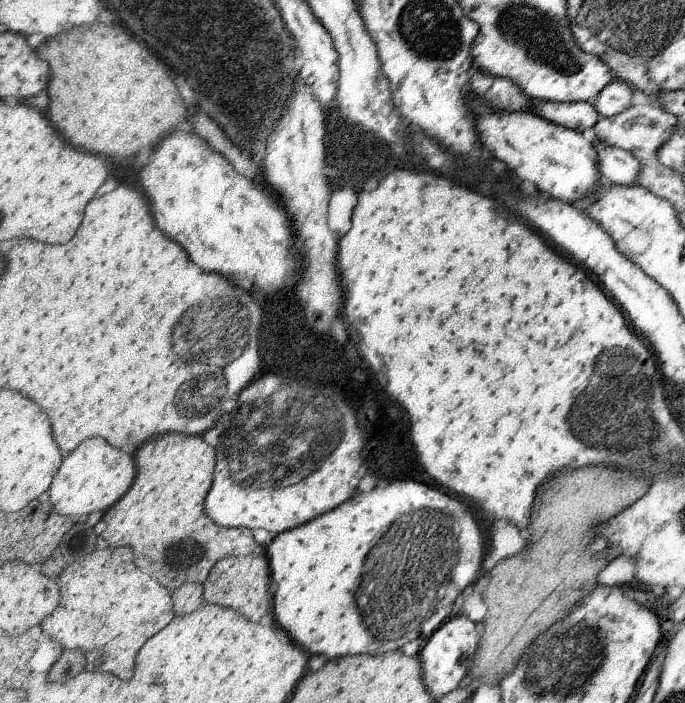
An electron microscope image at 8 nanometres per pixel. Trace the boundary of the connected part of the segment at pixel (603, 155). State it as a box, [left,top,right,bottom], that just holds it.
[591,136,640,186]

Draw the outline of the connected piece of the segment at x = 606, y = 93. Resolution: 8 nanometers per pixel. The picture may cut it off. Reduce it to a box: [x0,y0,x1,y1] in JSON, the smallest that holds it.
[591,80,634,120]

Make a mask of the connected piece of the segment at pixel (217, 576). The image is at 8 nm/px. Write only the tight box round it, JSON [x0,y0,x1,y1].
[205,550,272,623]

